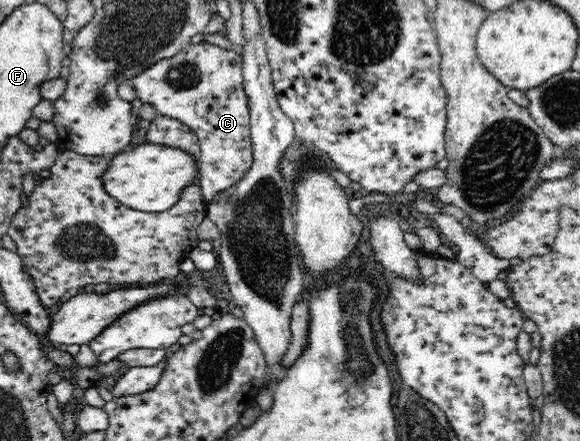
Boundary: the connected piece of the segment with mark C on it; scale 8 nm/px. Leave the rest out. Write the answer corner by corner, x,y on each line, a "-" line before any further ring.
207,41
186,44
174,57
161,59
144,73
132,79
138,99
150,103
160,115
172,117
186,124
198,136
200,155
197,159
196,182
202,190
202,202
210,203
222,190
234,185
250,169
253,161
250,141
250,108
242,76
242,56
232,50

